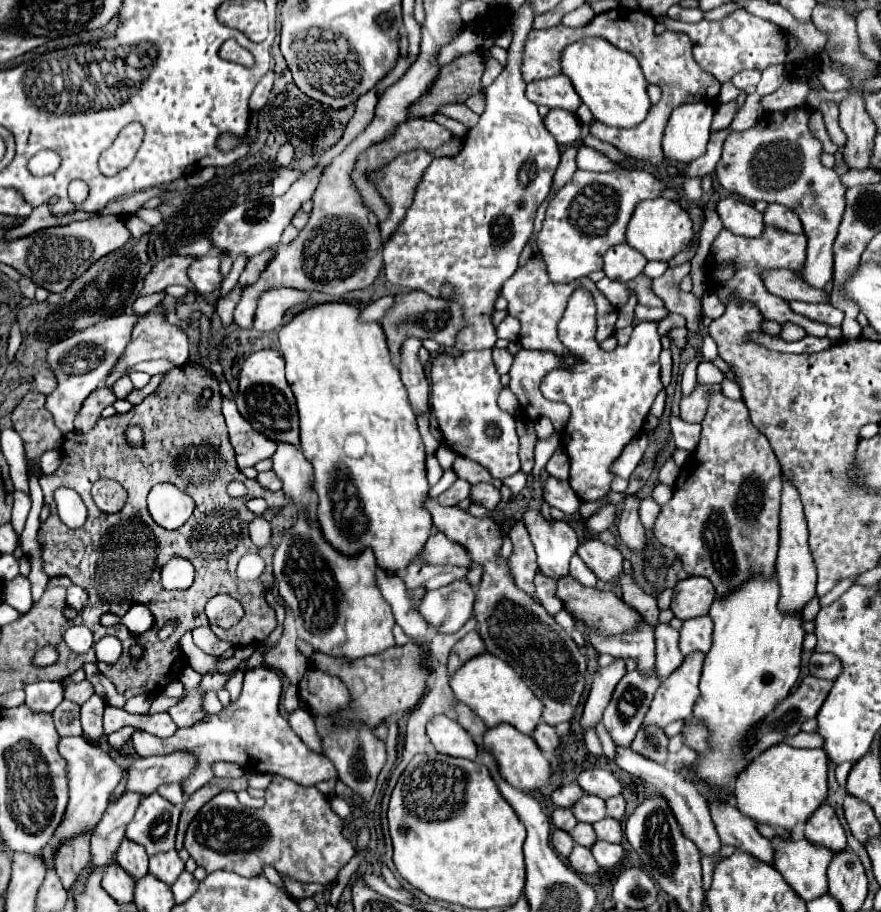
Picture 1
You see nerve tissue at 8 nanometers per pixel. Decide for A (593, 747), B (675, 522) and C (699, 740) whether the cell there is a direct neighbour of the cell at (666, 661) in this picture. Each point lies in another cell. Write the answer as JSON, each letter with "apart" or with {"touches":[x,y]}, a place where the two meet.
{"A":"apart","B":"apart","C":"apart"}

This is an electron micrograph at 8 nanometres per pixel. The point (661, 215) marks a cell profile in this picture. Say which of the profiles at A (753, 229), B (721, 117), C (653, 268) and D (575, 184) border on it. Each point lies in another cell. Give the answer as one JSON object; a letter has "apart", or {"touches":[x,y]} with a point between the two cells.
{"A":"apart","B":"apart","C":{"touches":[658,260]},"D":{"touches":[634,209]}}

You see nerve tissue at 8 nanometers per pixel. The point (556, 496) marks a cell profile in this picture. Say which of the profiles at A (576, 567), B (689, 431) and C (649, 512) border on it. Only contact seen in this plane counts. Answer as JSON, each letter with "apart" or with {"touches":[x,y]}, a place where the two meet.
{"A":"apart","B":"apart","C":"apart"}

